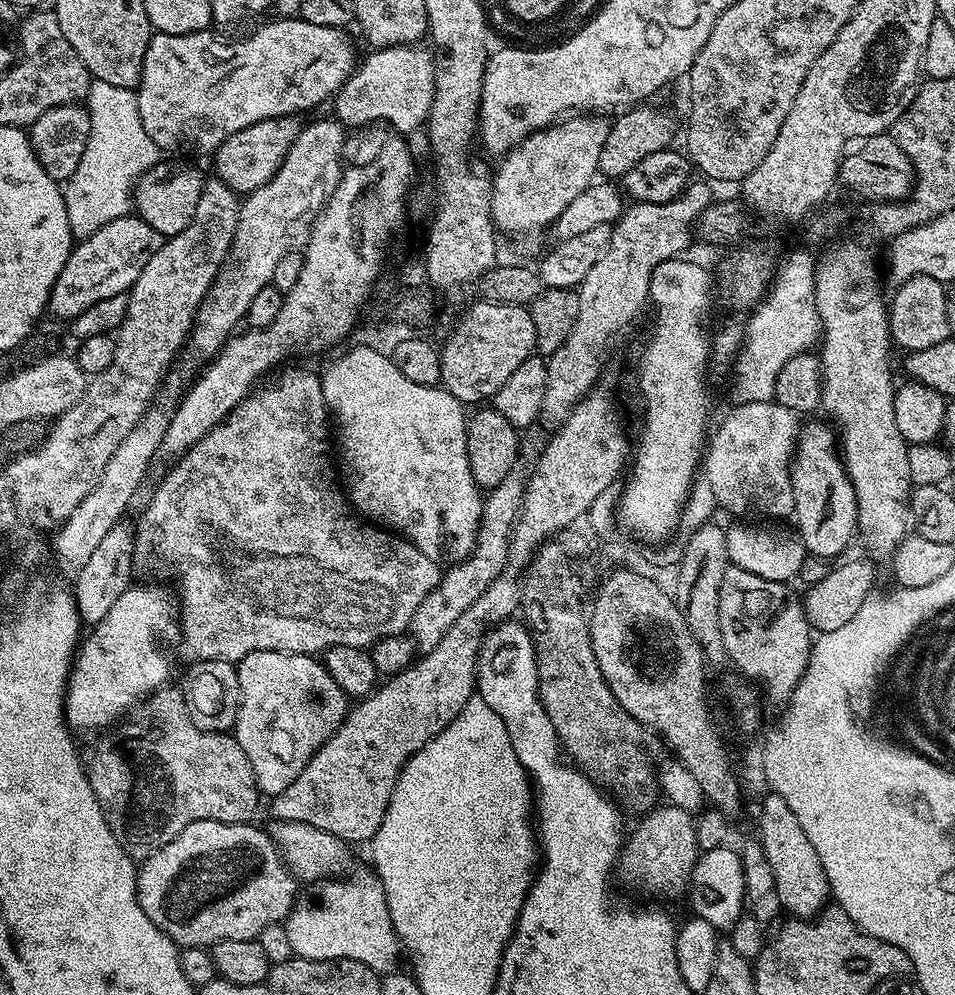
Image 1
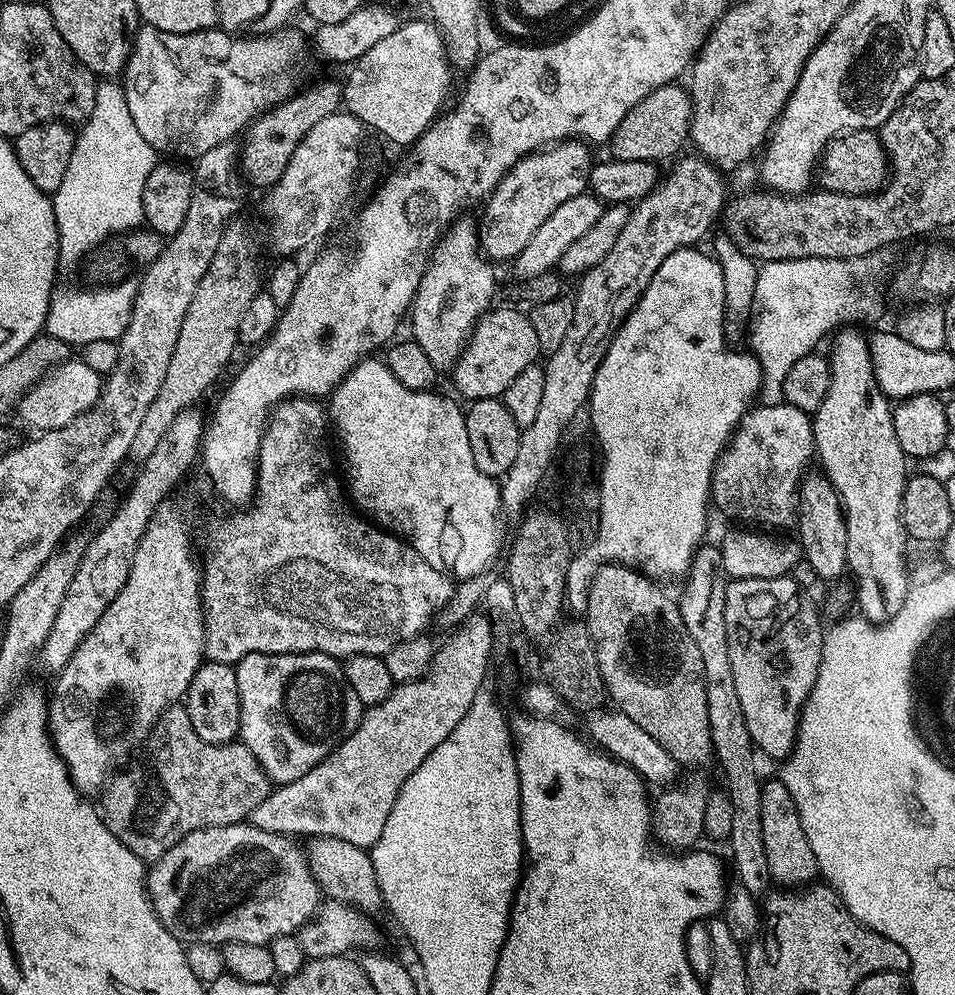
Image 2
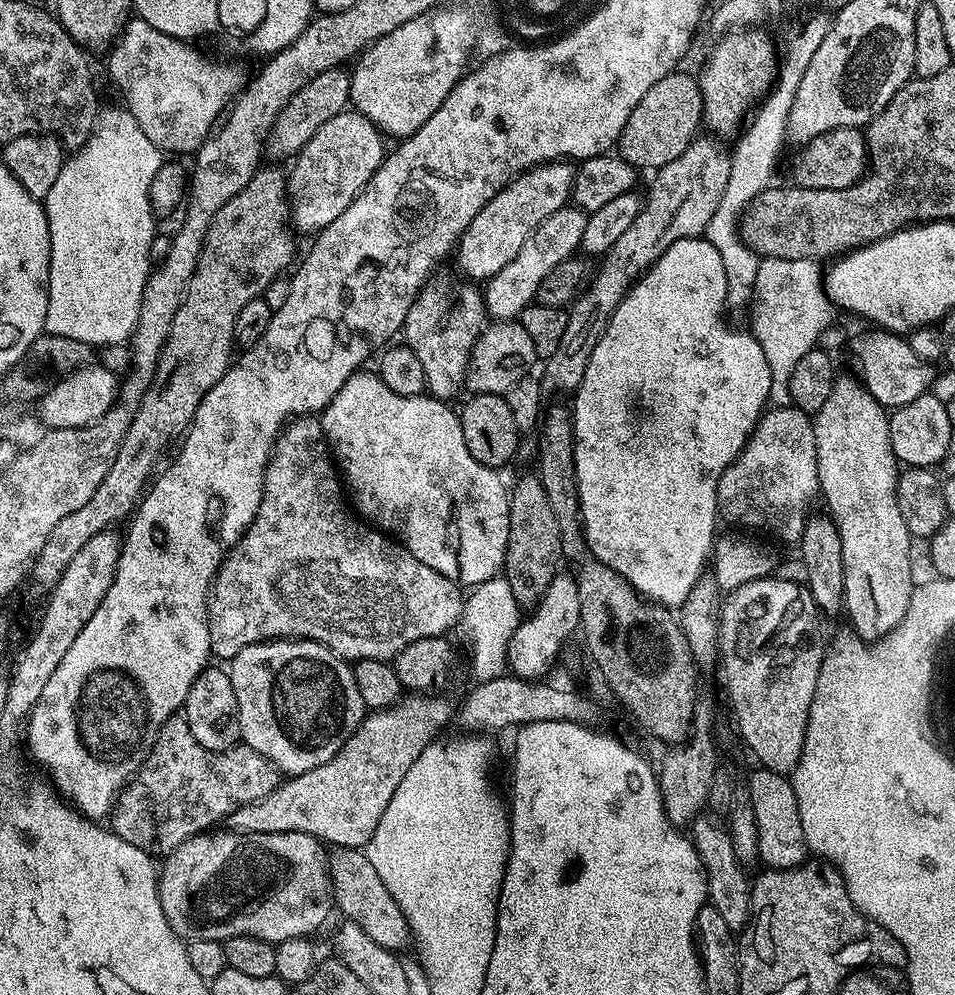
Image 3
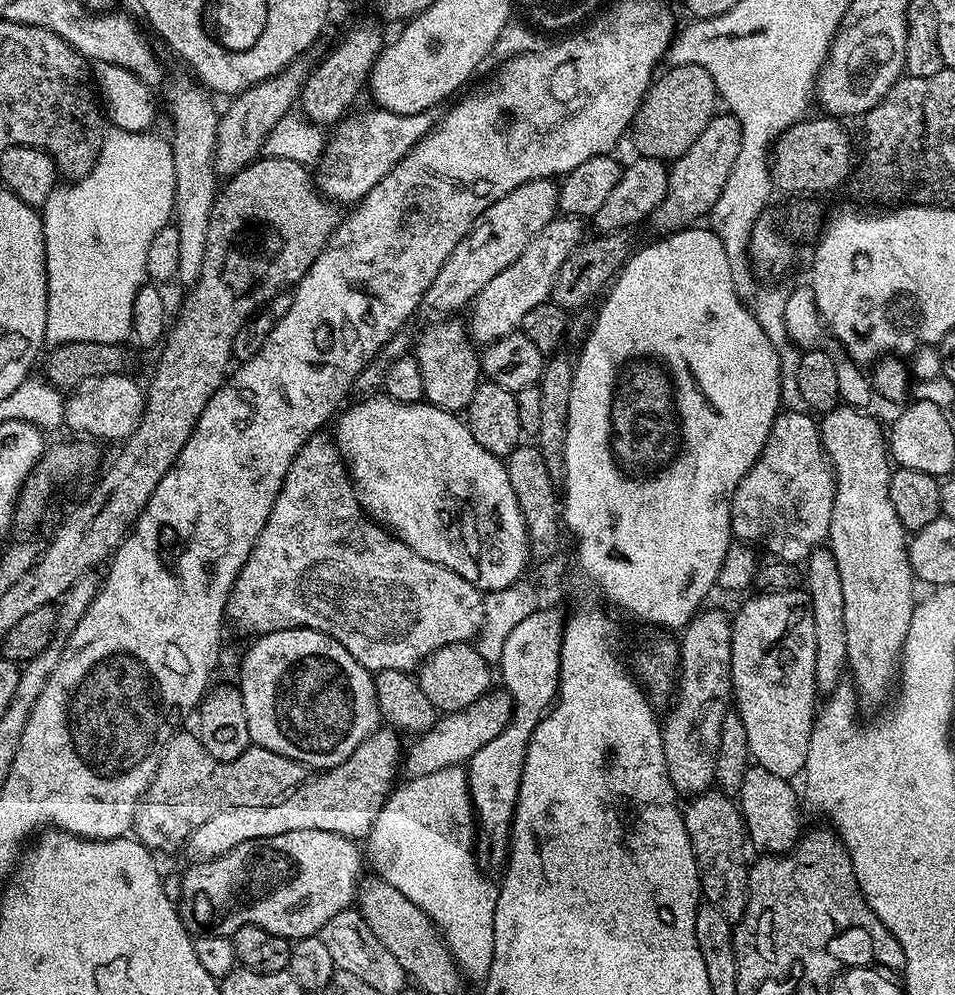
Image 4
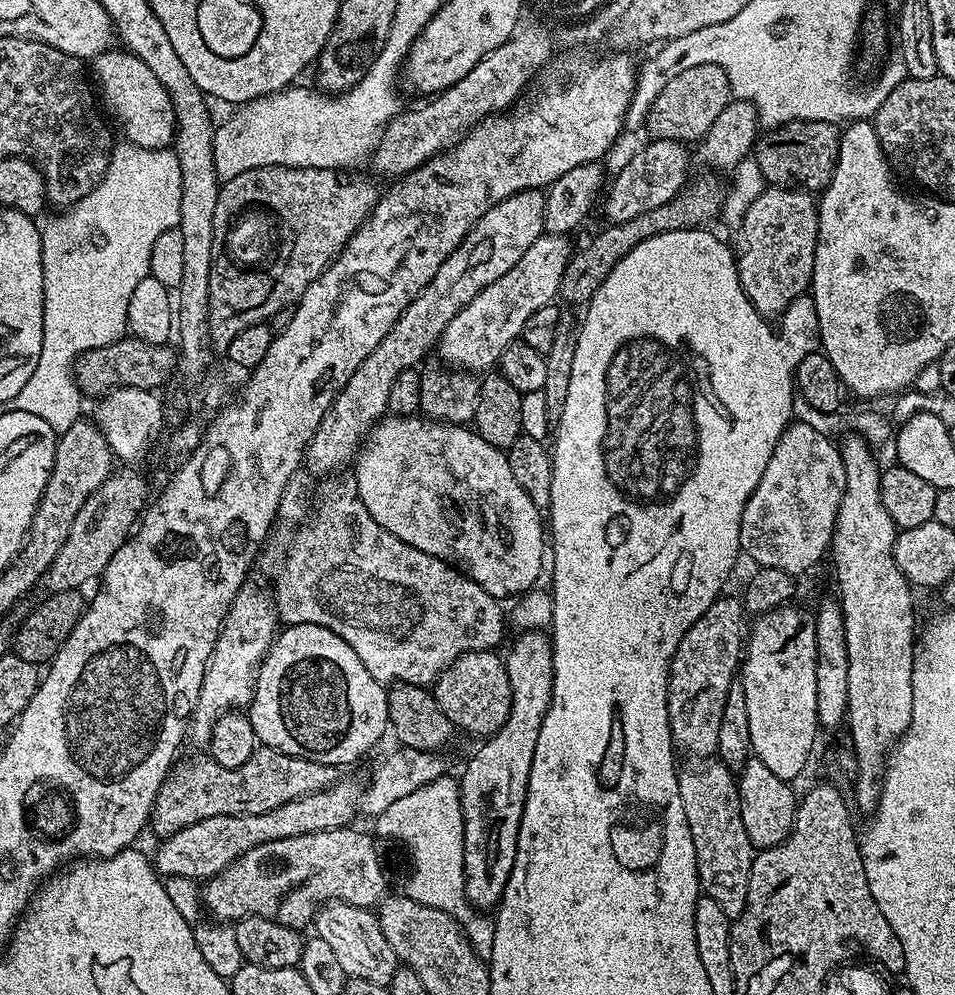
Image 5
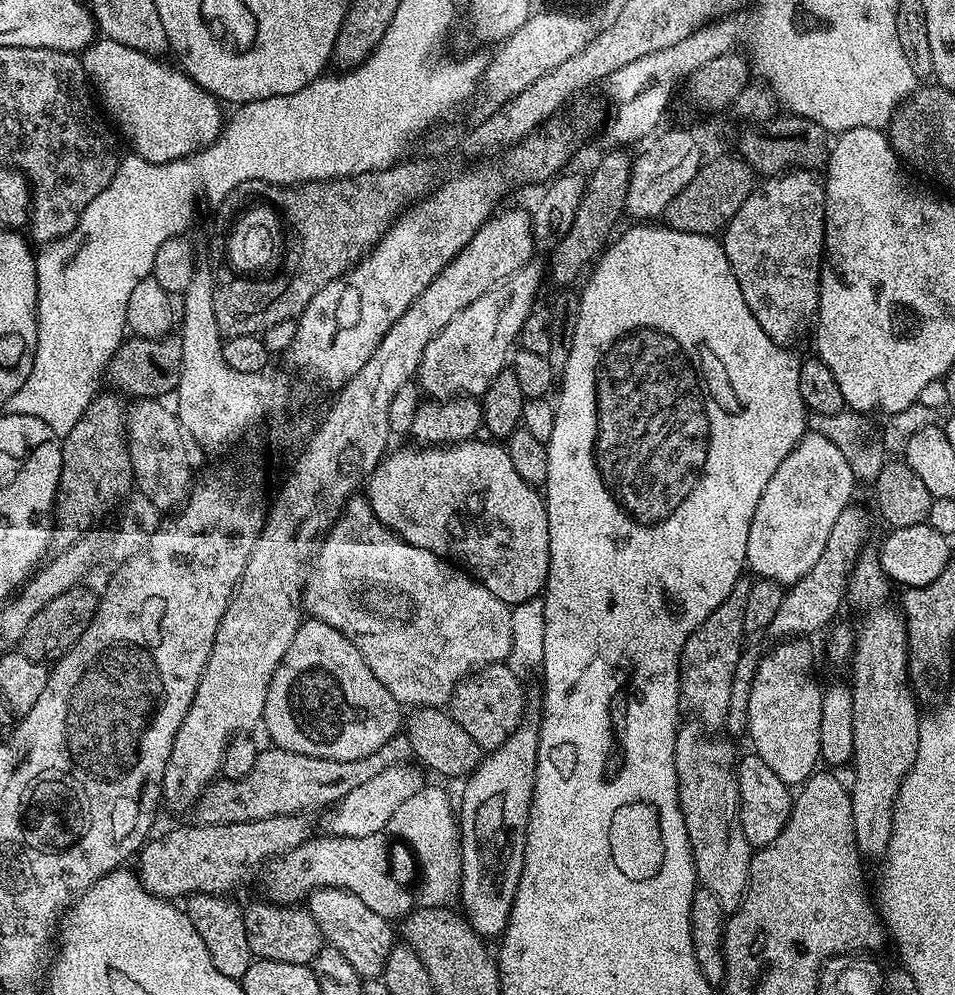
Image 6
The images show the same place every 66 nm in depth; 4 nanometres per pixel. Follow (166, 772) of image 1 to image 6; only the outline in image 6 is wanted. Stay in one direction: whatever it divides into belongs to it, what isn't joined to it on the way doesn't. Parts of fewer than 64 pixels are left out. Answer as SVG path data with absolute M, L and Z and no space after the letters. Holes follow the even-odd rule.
M404 734L393 736L378 750L374 750L374 754L370 754L366 758L354 758L350 762L310 758L306 754L294 754L285 748L268 746L265 752L264 749L257 751L254 770L250 770L250 774L246 778L241 780L217 778L213 780L195 805L194 811L196 811L197 816L195 819L201 824L237 824L238 822L254 822L275 816L299 816L307 813L309 811L307 808L324 810L329 806L336 805L342 798L346 798L346 794L350 794L350 790L362 786L362 782L374 778L374 774L382 774L382 770L386 770L390 766L403 764L411 756L412 747L407 735Z

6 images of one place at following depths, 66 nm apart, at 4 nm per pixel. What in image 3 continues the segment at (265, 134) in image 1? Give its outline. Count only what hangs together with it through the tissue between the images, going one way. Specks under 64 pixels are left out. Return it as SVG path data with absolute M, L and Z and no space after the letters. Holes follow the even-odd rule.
M339 67L318 74L314 82L306 82L306 86L302 86L302 90L298 90L298 94L288 101L288 105L284 107L282 114L268 132L266 152L269 157L272 155L276 160L284 160L287 156L289 158L299 156L306 142L310 142L310 138L314 138L314 134L318 134L318 130L326 126L330 118L334 118L334 114L343 112L349 107L351 75L344 71L343 67Z

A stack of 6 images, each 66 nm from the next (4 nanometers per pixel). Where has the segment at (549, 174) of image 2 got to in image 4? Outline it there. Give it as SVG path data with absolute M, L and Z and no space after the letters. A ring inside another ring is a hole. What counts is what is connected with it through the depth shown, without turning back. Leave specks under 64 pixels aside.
M555 179L531 180L506 194L506 198L498 198L498 202L494 202L476 220L468 236L454 246L442 270L438 270L438 278L434 278L434 282L430 282L424 291L424 301L420 303L419 311L422 316L424 312L425 321L448 318L459 313L456 312L459 308L467 309L486 282L490 282L494 274L502 274L510 262L520 257L530 238L556 219L559 207L560 190Z

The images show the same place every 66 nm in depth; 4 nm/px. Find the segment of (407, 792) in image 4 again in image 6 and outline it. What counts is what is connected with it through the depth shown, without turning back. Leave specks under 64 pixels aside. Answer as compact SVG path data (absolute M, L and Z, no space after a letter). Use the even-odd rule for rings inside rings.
M425 786L414 798L406 798L394 818L390 818L387 831L393 837L405 840L416 851L424 881L420 884L418 900L425 908L443 908L457 903L460 894L460 825L454 804L440 788Z

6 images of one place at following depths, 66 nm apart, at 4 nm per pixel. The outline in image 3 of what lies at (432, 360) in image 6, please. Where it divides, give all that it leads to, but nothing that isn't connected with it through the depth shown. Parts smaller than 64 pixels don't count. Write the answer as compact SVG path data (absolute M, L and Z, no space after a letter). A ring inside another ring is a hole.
M575 206L559 208L534 229L526 242L522 242L522 250L514 258L514 262L506 262L506 266L502 266L502 270L498 270L498 274L494 274L483 289L484 306L493 321L515 321L537 299L542 278L546 278L546 274L550 274L554 266L569 260L580 248L582 234L586 234L588 217L589 213Z

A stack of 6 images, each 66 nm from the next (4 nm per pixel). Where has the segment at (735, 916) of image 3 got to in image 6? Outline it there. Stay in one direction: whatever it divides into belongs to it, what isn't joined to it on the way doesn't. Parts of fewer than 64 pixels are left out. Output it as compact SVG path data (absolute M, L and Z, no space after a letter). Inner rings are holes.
M681 723L676 729L674 766L678 778L678 802L686 822L699 887L710 890L710 894L718 898L724 913L731 914L740 907L748 892L750 862L754 855L740 825L738 764L736 748L732 745L735 743L723 735L709 734L699 723L691 723Z

